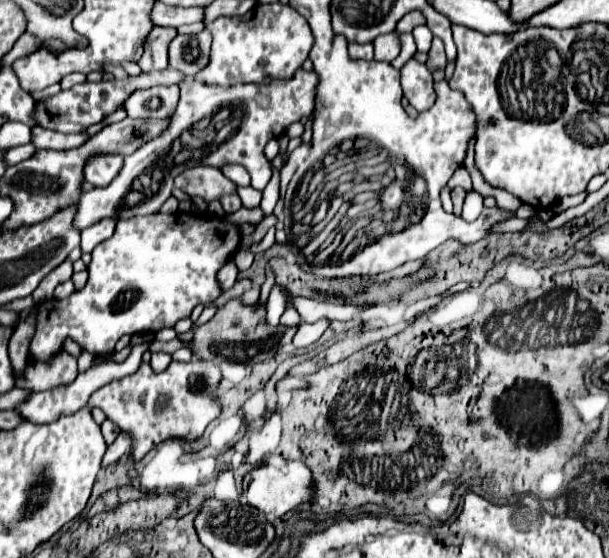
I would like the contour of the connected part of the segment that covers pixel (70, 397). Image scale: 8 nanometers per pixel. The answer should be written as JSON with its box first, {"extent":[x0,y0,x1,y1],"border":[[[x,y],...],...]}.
{"extent":[16,341,150,423],"border":[[[144,341],[140,345],[134,345],[132,347],[132,353],[128,355],[126,361],[122,363],[112,363],[112,361],[106,361],[106,363],[100,363],[100,365],[94,365],[90,367],[86,373],[80,373],[76,377],[74,383],[70,383],[70,387],[56,387],[56,389],[50,389],[50,391],[42,391],[42,393],[32,393],[30,399],[22,405],[18,405],[16,409],[30,421],[30,423],[52,423],[56,419],[60,419],[62,415],[72,415],[76,411],[80,411],[82,407],[88,405],[88,399],[90,395],[100,389],[102,385],[110,383],[112,379],[122,379],[126,375],[132,375],[134,371],[138,371],[140,363],[142,363],[142,355],[150,349],[150,341]]]}

